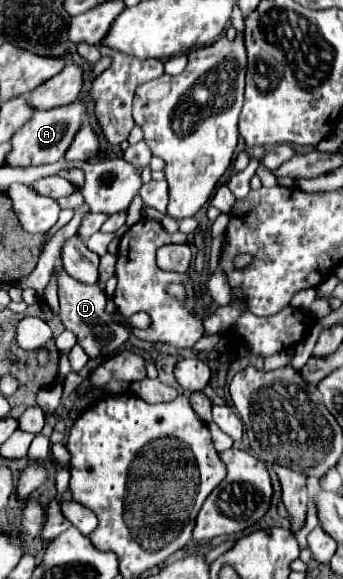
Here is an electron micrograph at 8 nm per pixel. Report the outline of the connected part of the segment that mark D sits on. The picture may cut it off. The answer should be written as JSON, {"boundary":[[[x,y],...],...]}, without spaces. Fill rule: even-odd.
{"boundary":[[[64,270],[58,276],[58,298],[60,298],[60,322],[66,330],[74,332],[78,344],[88,354],[88,358],[100,358],[100,354],[116,354],[122,344],[130,338],[130,332],[116,324],[110,314],[106,314],[106,294],[102,288],[80,284],[70,278]]]}

